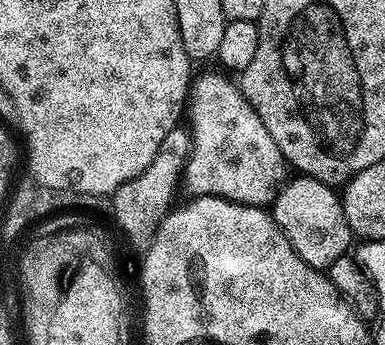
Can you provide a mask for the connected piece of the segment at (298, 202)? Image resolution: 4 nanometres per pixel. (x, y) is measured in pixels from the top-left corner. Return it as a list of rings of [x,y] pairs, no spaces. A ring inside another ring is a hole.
[[[298,175],[277,189],[271,205],[273,220],[291,242],[295,254],[307,262],[307,266],[327,270],[354,247],[355,237],[345,217],[341,196],[330,185],[310,176]]]

